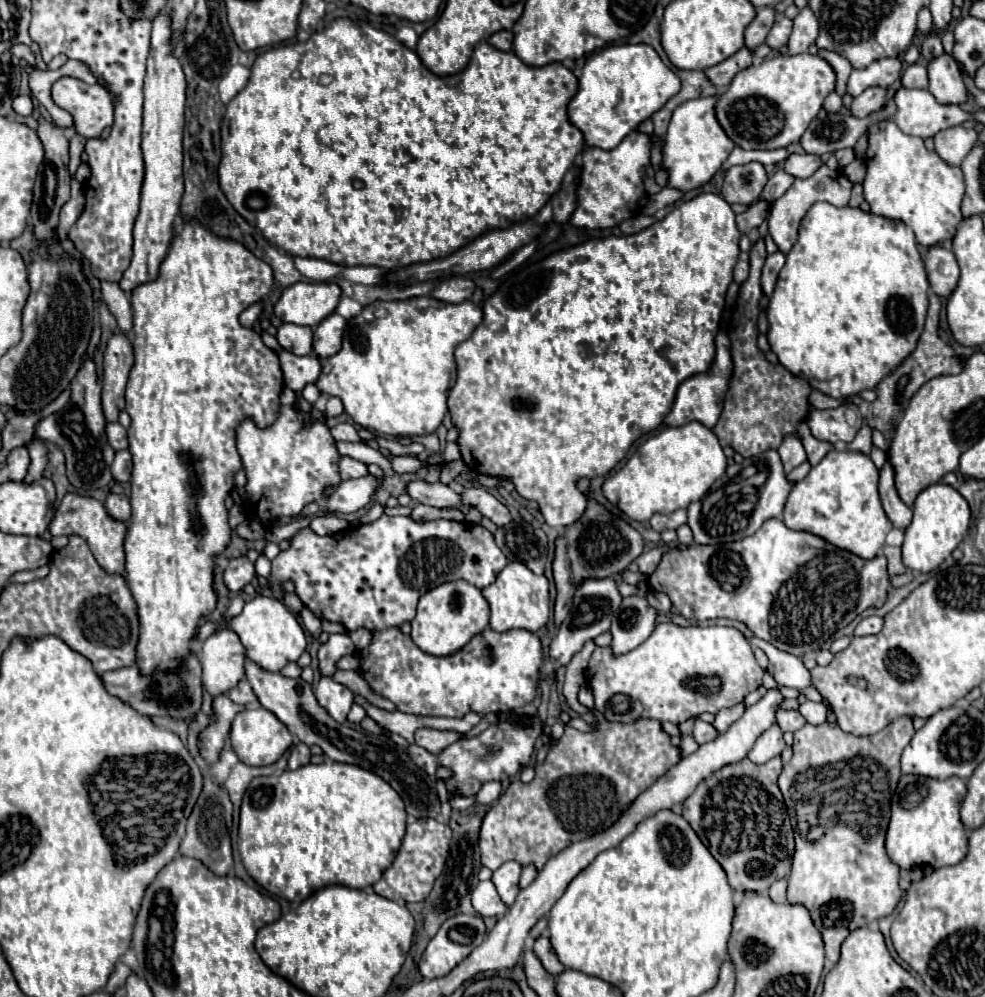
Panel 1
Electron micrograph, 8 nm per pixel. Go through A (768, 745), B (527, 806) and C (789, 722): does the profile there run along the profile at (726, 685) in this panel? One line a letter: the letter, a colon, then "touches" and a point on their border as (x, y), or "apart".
A: apart
B: touches (633, 721)
C: apart

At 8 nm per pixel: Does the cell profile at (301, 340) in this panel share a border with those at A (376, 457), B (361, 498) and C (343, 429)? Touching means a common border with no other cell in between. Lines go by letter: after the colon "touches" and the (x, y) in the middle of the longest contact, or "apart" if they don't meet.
A: apart
B: apart
C: apart

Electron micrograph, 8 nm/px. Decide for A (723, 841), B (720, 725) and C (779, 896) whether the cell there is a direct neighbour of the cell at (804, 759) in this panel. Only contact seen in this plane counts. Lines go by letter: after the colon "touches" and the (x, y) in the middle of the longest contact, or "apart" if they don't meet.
A: touches (789, 819)
B: apart
C: touches (786, 890)

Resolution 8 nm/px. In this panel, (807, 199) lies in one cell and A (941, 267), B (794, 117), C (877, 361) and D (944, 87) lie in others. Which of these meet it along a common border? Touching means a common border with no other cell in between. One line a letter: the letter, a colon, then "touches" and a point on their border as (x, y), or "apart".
A: apart
B: apart
C: touches (805, 215)
D: apart

